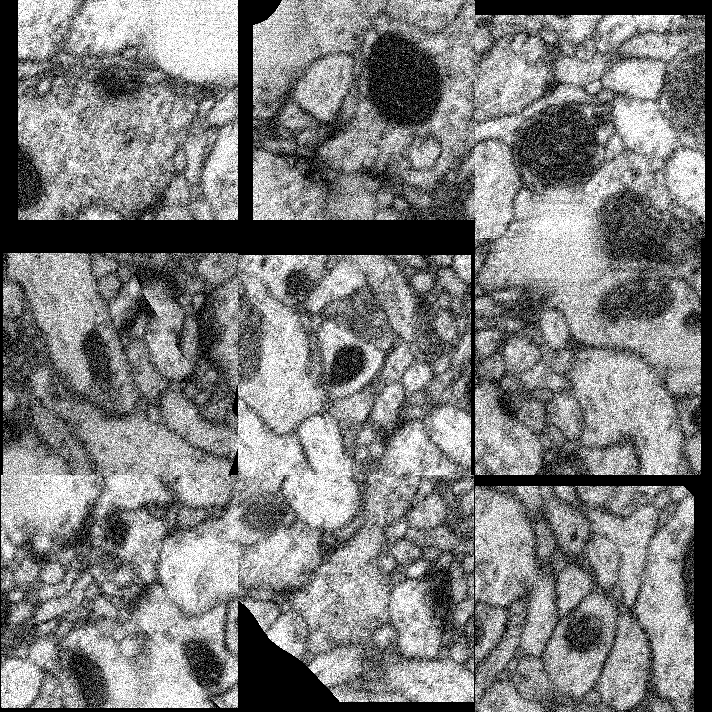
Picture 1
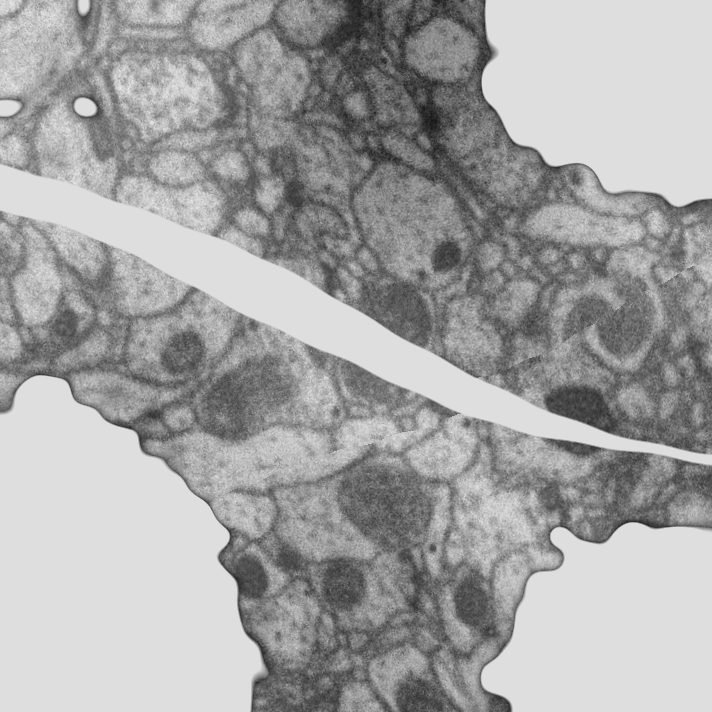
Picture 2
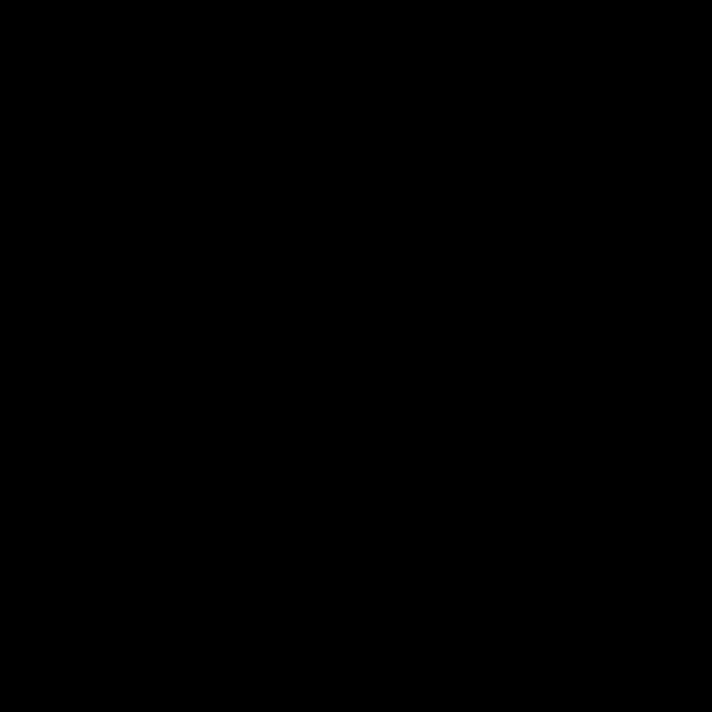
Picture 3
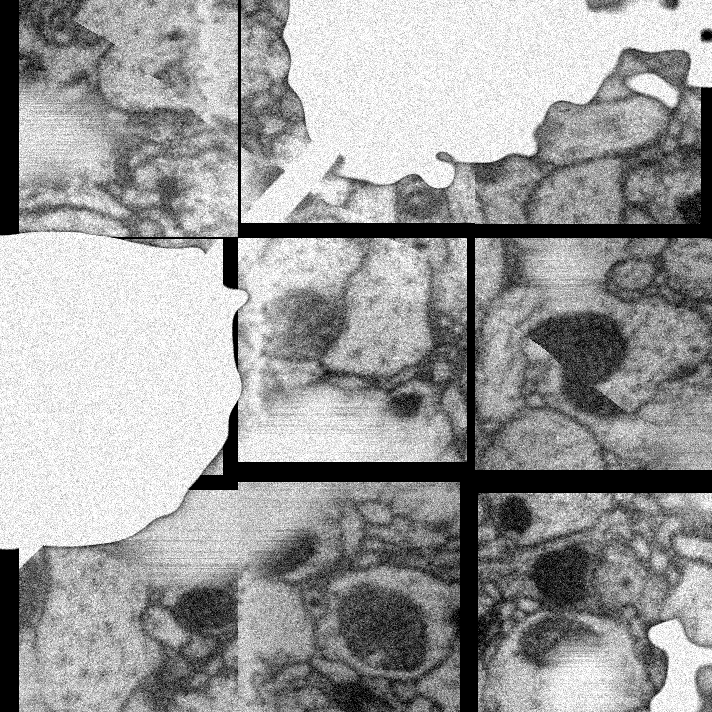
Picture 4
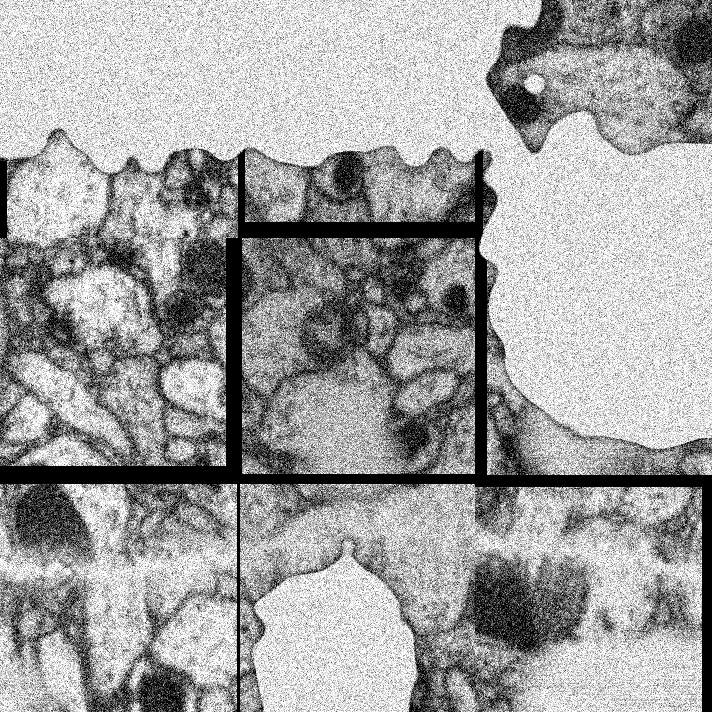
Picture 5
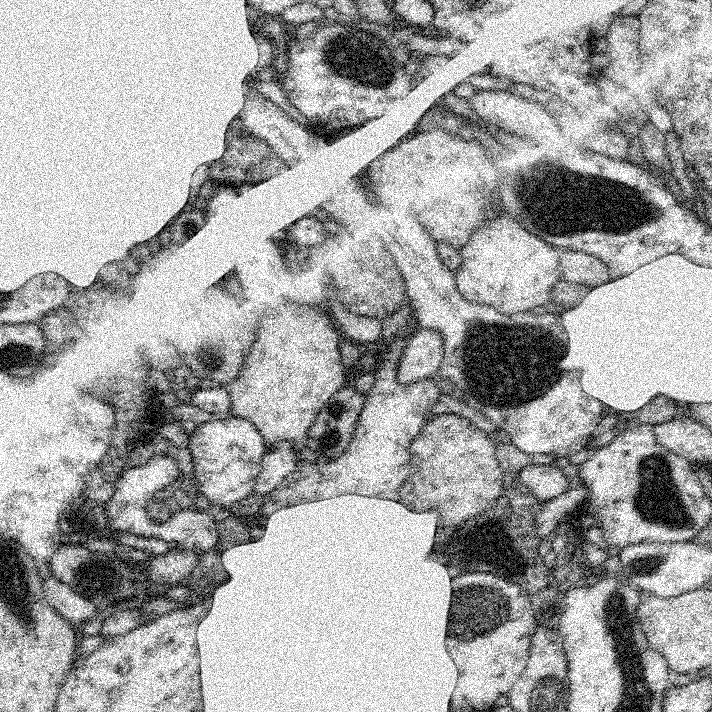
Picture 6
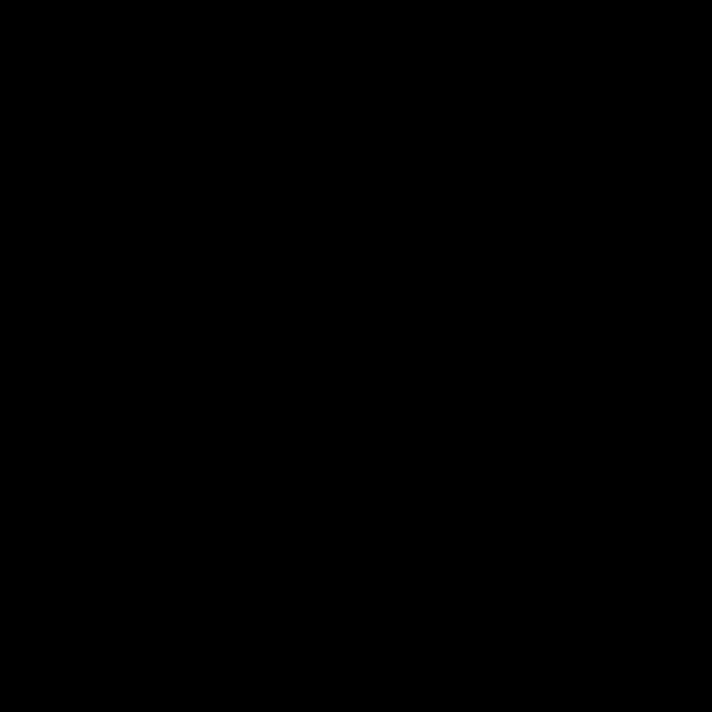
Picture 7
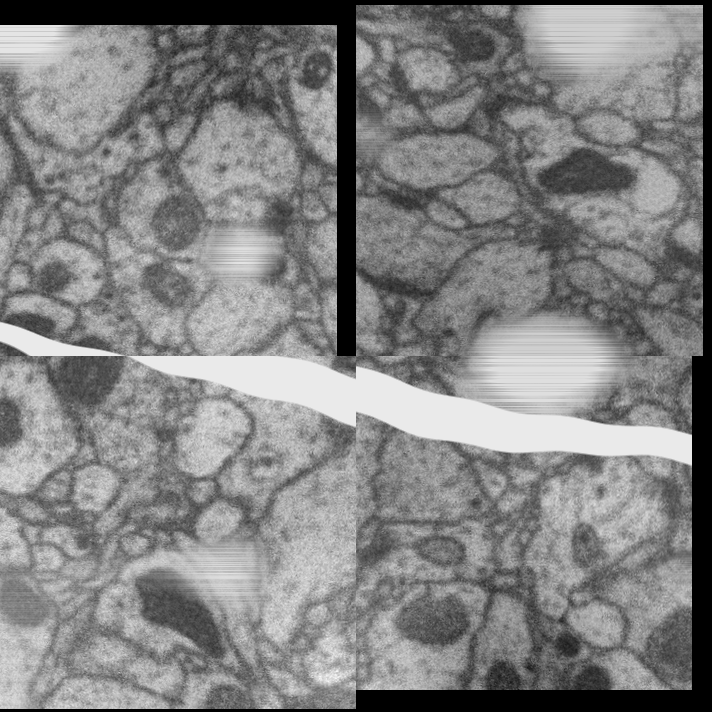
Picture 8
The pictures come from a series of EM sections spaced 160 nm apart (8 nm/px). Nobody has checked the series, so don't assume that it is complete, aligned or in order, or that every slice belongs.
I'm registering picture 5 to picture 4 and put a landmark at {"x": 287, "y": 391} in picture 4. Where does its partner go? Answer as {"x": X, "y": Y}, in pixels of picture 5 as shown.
{"x": 385, "y": 327}

